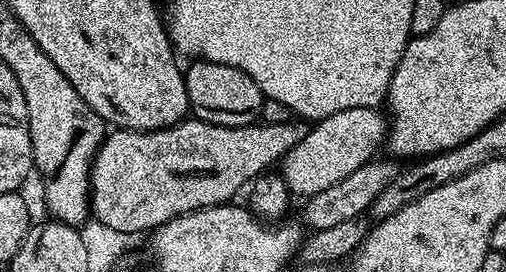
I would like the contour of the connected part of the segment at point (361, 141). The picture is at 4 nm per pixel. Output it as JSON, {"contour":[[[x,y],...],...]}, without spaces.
{"contour":[[[352,108],[351,110],[339,110],[339,114],[331,114],[327,118],[316,121],[306,131],[305,136],[291,151],[282,156],[279,161],[279,171],[294,197],[308,198],[319,194],[319,190],[327,190],[335,186],[342,178],[348,178],[354,170],[359,170],[367,161],[374,159],[377,152],[387,140],[387,120],[384,115],[380,116],[377,108]]]}

